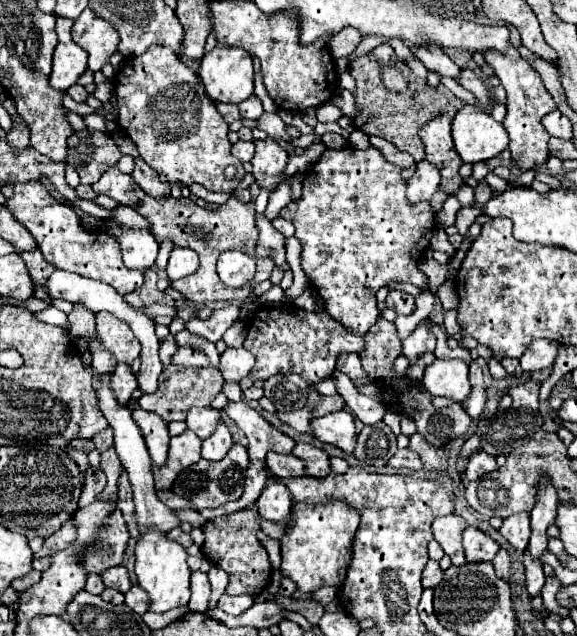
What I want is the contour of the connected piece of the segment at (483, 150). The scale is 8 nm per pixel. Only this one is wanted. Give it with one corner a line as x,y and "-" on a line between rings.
465,104
455,114
451,132
455,150
467,164
489,160
501,154
509,144
503,124
495,122
489,114
485,114
485,110
471,104

